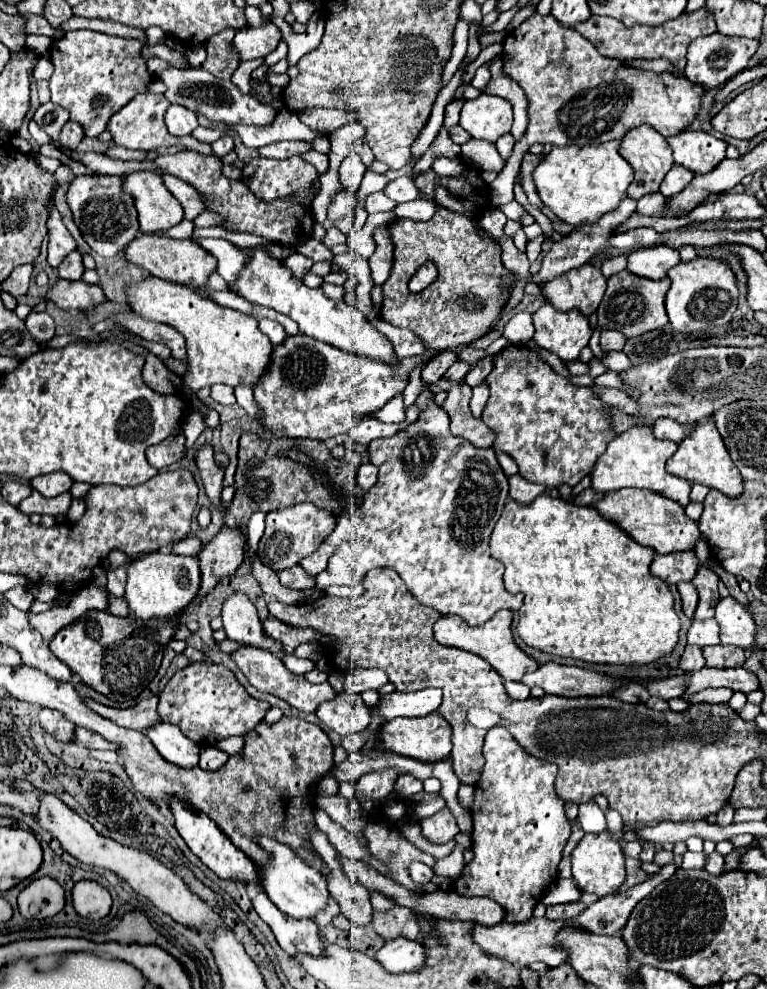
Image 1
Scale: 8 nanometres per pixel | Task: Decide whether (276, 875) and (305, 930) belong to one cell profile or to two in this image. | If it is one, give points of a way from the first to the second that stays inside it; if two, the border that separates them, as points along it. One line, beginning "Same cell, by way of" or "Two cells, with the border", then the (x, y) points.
Two cells, with the border (263, 891), (277, 905), (278, 910), (281, 910), (285, 915), (289, 915), (290, 918), (313, 920)

